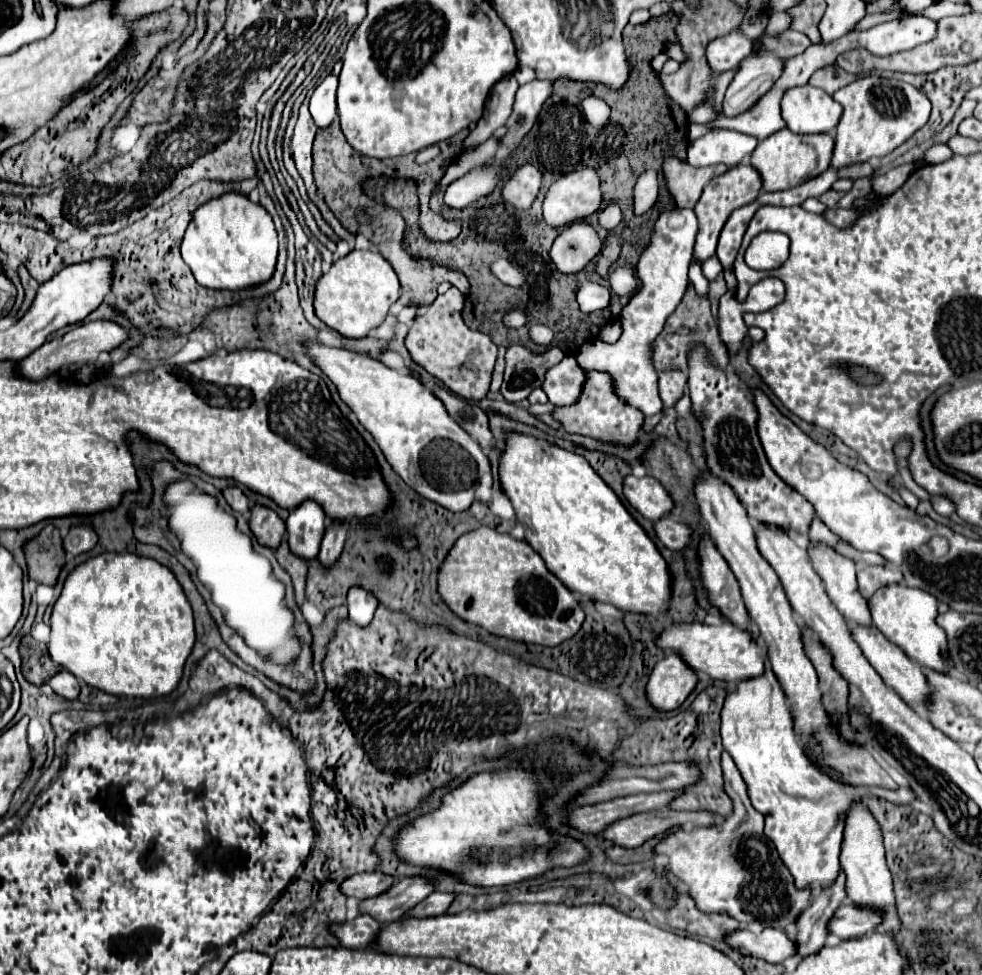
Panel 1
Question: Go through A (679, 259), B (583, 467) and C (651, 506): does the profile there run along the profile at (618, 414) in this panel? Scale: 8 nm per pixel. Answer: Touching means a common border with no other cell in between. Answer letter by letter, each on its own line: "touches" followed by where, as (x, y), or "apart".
A: touches (615, 394)
B: apart
C: apart

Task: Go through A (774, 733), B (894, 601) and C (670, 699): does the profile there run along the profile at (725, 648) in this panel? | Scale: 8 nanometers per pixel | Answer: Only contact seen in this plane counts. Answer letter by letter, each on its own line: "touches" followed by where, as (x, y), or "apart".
A: touches (755, 676)
B: apart
C: touches (682, 660)

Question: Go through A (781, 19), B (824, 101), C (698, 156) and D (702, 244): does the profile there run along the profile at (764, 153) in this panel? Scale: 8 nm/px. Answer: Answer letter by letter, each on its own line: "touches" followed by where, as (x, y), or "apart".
A: apart
B: touches (806, 133)
C: touches (753, 151)
D: touches (757, 172)

